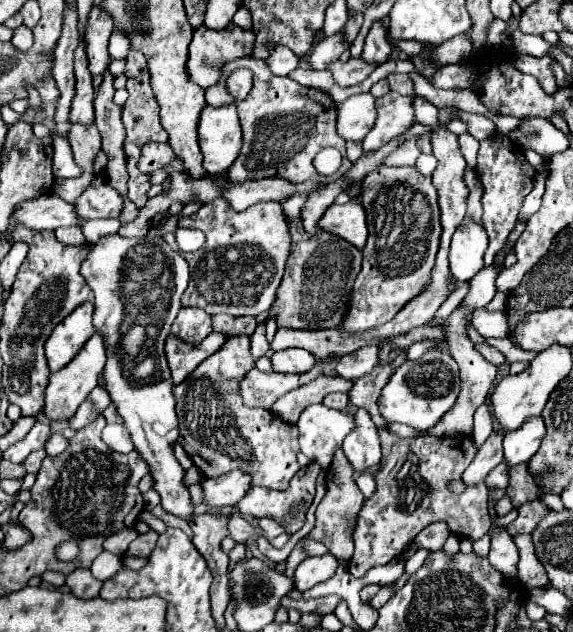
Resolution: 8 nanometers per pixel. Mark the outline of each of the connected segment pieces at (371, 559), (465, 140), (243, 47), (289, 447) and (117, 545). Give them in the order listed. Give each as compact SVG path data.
M401 354L393 366L387 368L375 368L369 372L369 376L363 376L353 382L353 388L349 390L349 400L357 408L367 408L371 414L371 420L377 424L381 444L383 444L383 466L377 474L377 490L375 496L371 496L357 520L355 530L355 554L347 564L347 572L355 578L363 578L367 570L373 566L381 566L391 562L393 558L401 556L401 552L413 542L419 530L423 530L431 522L447 520L453 534L461 534L471 540L483 538L491 528L491 516L487 508L487 488L485 484L467 486L463 494L451 494L449 482L453 478L461 478L465 468L473 462L477 448L471 438L465 438L467 450L463 452L459 442L455 438L415 438L405 440L397 438L395 434L387 432L385 420L381 418L377 410L377 398L387 384L393 370L403 364L405 354Z
M461 134L459 144L461 144L461 152L463 152L467 164L471 168L475 168L475 156L477 156L477 150L479 150L479 140L473 138L471 134Z
M229 24L223 30L211 30L207 26L199 26L193 30L193 40L189 44L189 58L187 58L187 74L189 80L195 82L201 88L209 88L215 82L215 70L219 72L227 62L245 58L253 54L253 44L255 44L255 34L253 30L243 30L237 24Z
M231 336L227 344L205 362L201 362L181 384L173 388L177 400L177 418L179 418L179 444L183 444L187 456L193 464L203 472L207 478L223 476L231 470L241 470L253 476L255 486L265 486L273 490L283 490L297 474L297 426L281 422L269 410L259 408L243 408L243 400L239 400L239 380L255 366L255 360L249 352L249 338L247 336Z
M133 528L131 530L119 530L103 542L103 548L117 554L117 556L123 556L127 552L129 542L135 540L135 538L137 538L137 530L133 530Z

